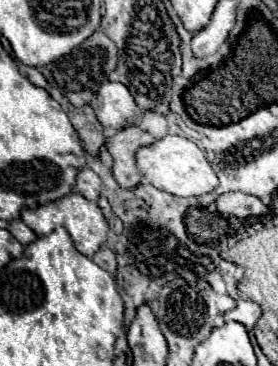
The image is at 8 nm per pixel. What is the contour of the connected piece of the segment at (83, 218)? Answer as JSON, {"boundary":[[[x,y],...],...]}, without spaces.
{"boundary":[[[70,193],[58,201],[52,201],[48,205],[40,205],[38,209],[24,209],[22,211],[22,221],[40,237],[40,235],[48,235],[52,233],[58,225],[62,225],[72,241],[74,241],[74,247],[86,255],[86,257],[92,257],[106,241],[106,235],[108,235],[108,223],[100,211],[100,207],[88,199],[84,199],[80,193]]]}

